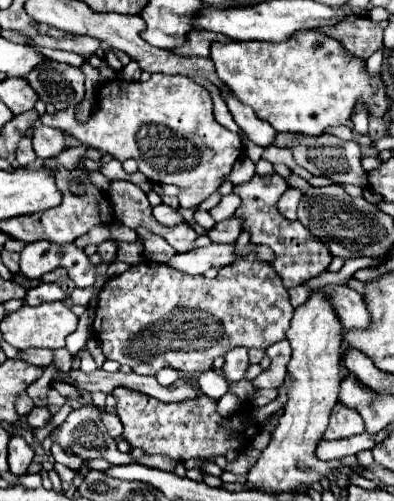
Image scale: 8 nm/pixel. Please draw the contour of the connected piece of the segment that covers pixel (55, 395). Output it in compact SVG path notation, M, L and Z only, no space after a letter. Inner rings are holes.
M51 390L51 392L49 392L49 406L47 406L49 412L51 412L51 420L49 420L49 422L53 422L53 416L59 412L59 408L61 408L65 402L67 402L67 398L61 396L57 390Z

